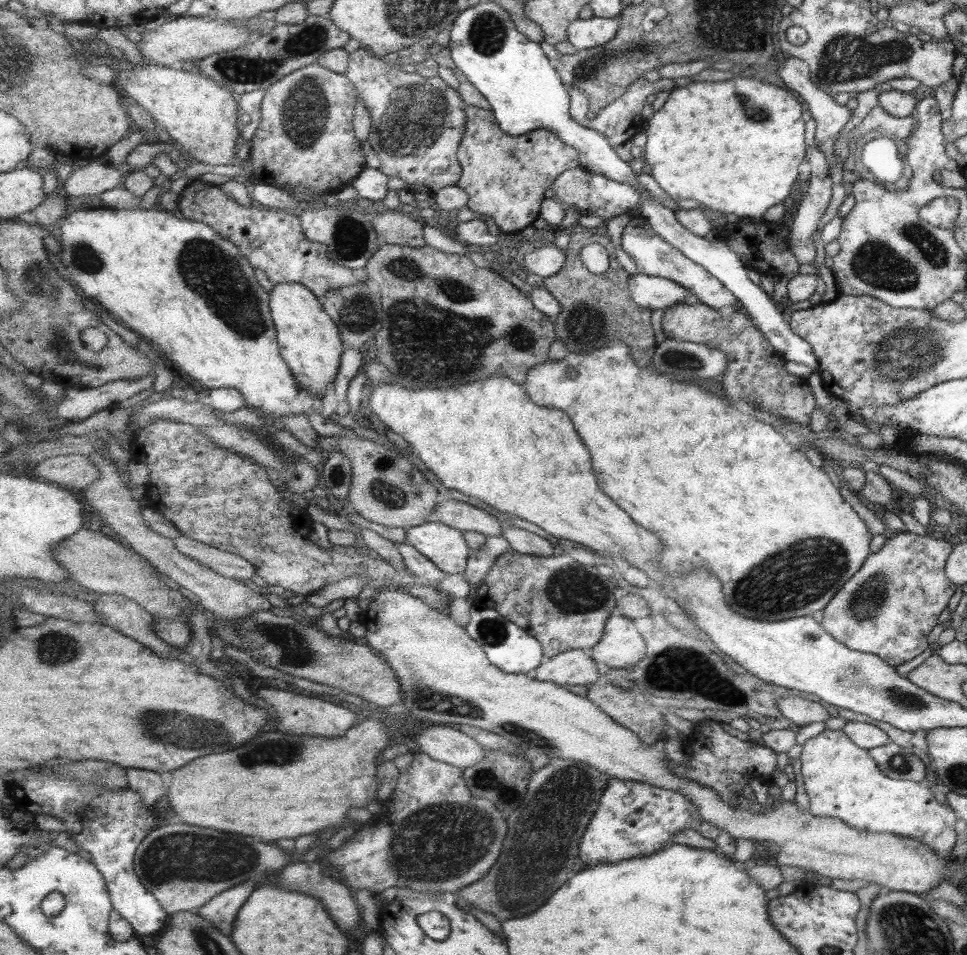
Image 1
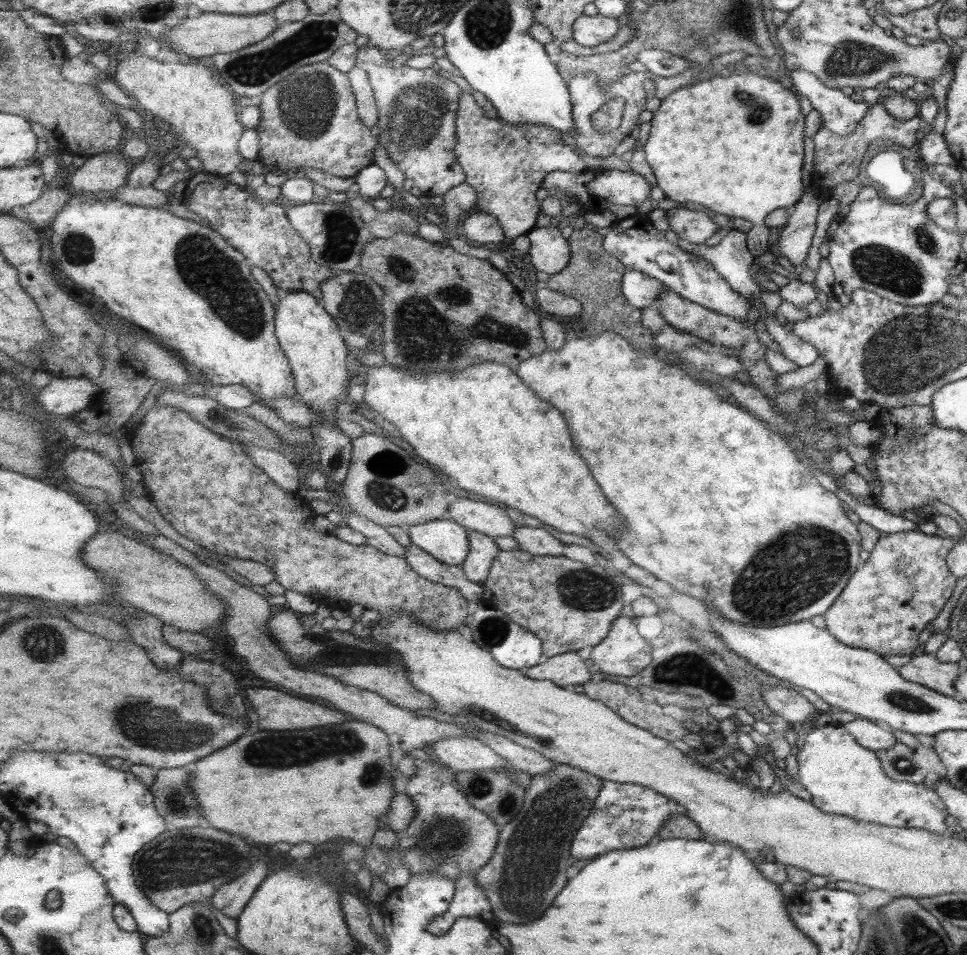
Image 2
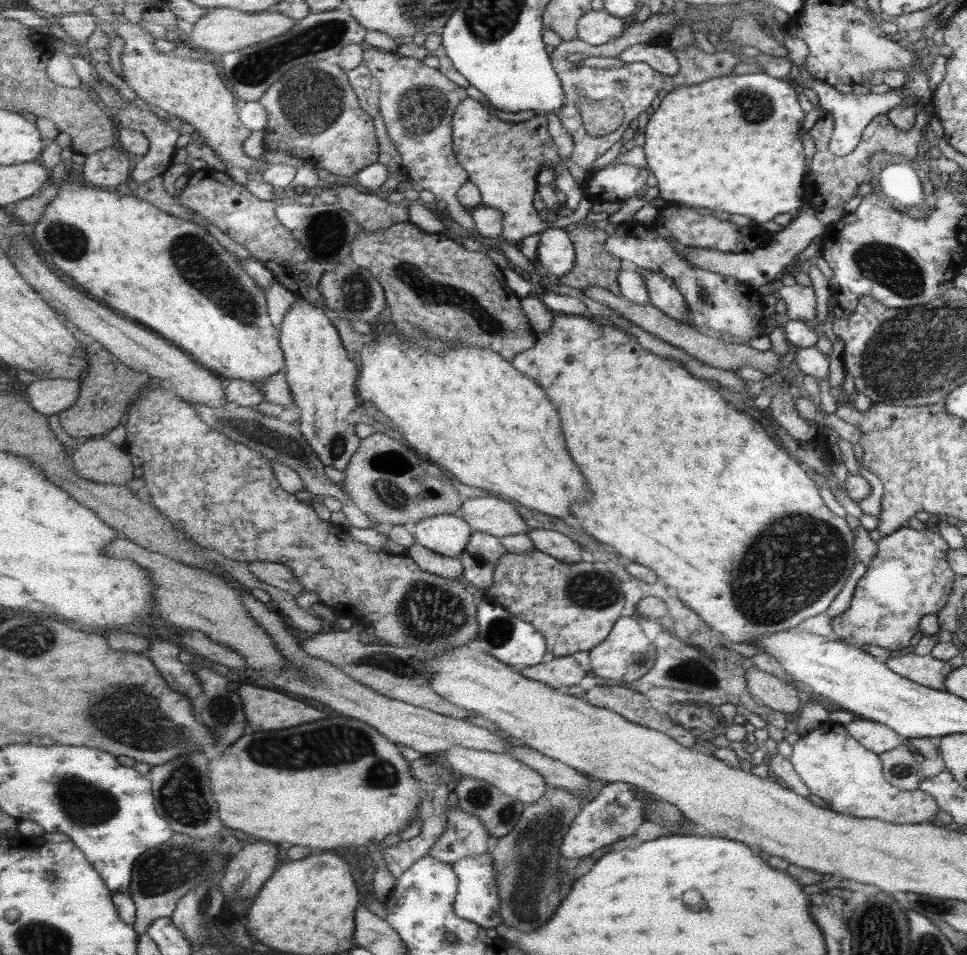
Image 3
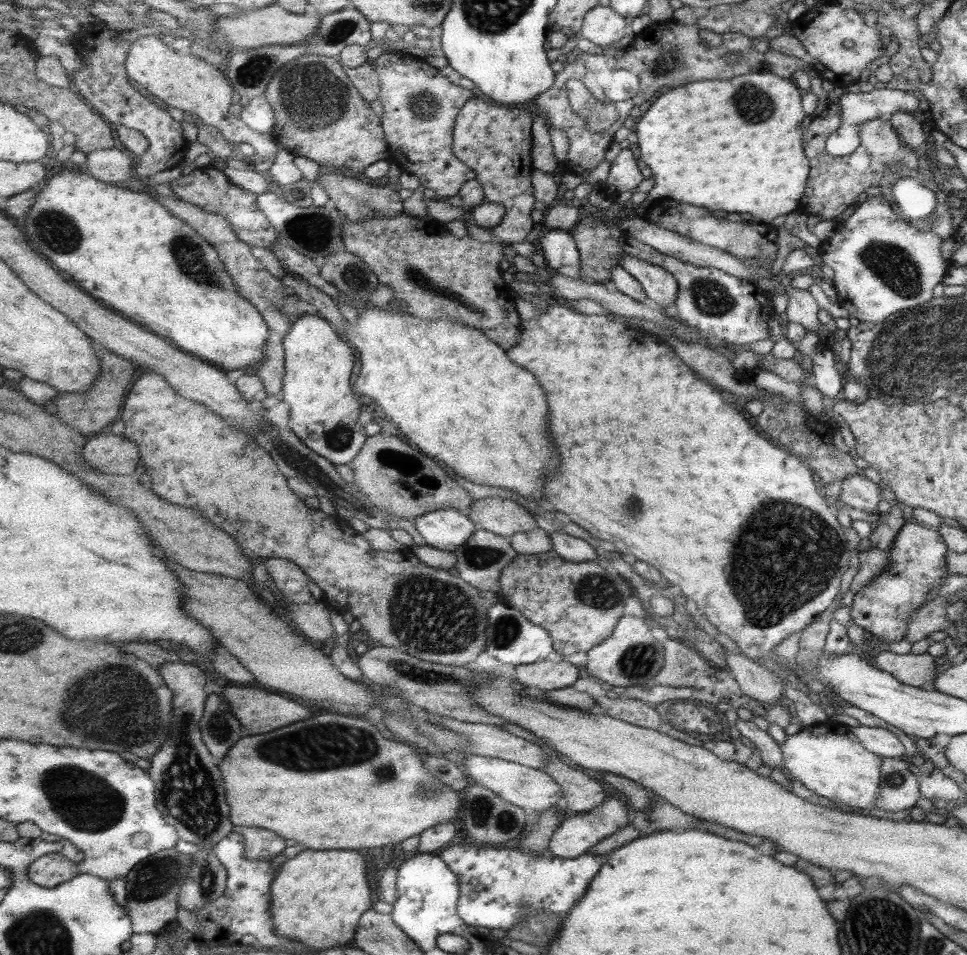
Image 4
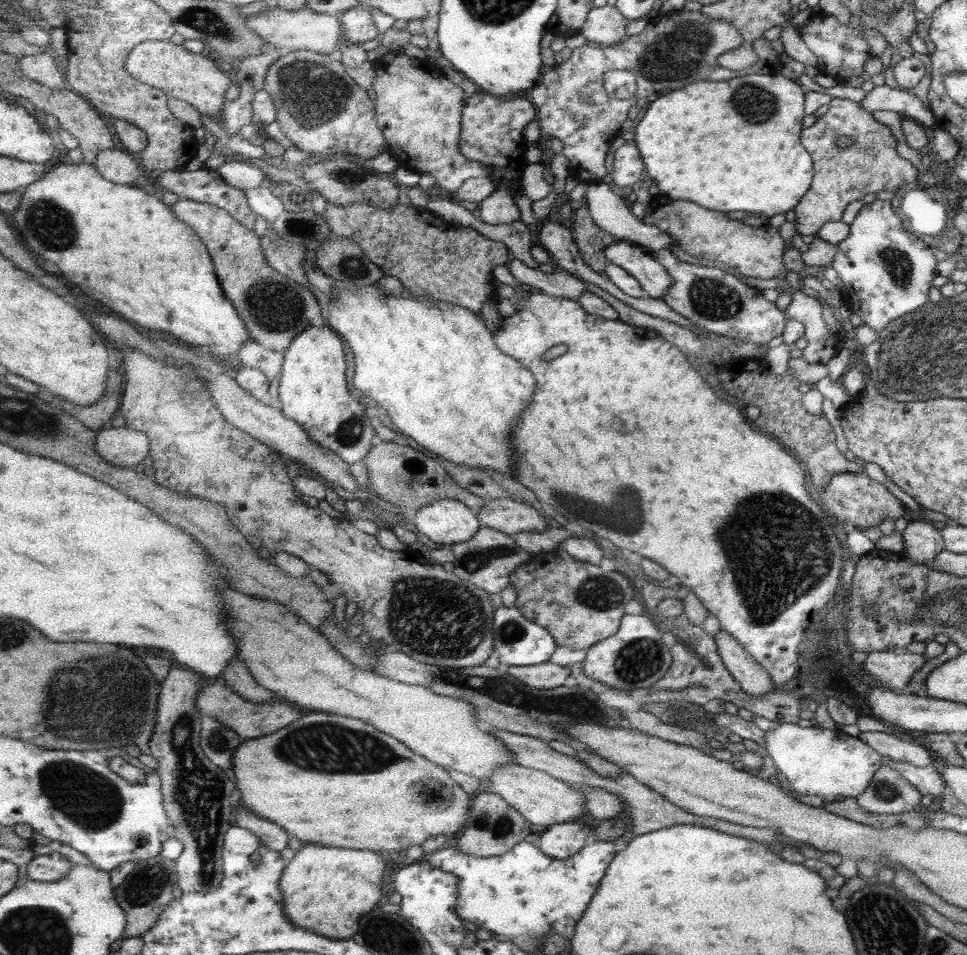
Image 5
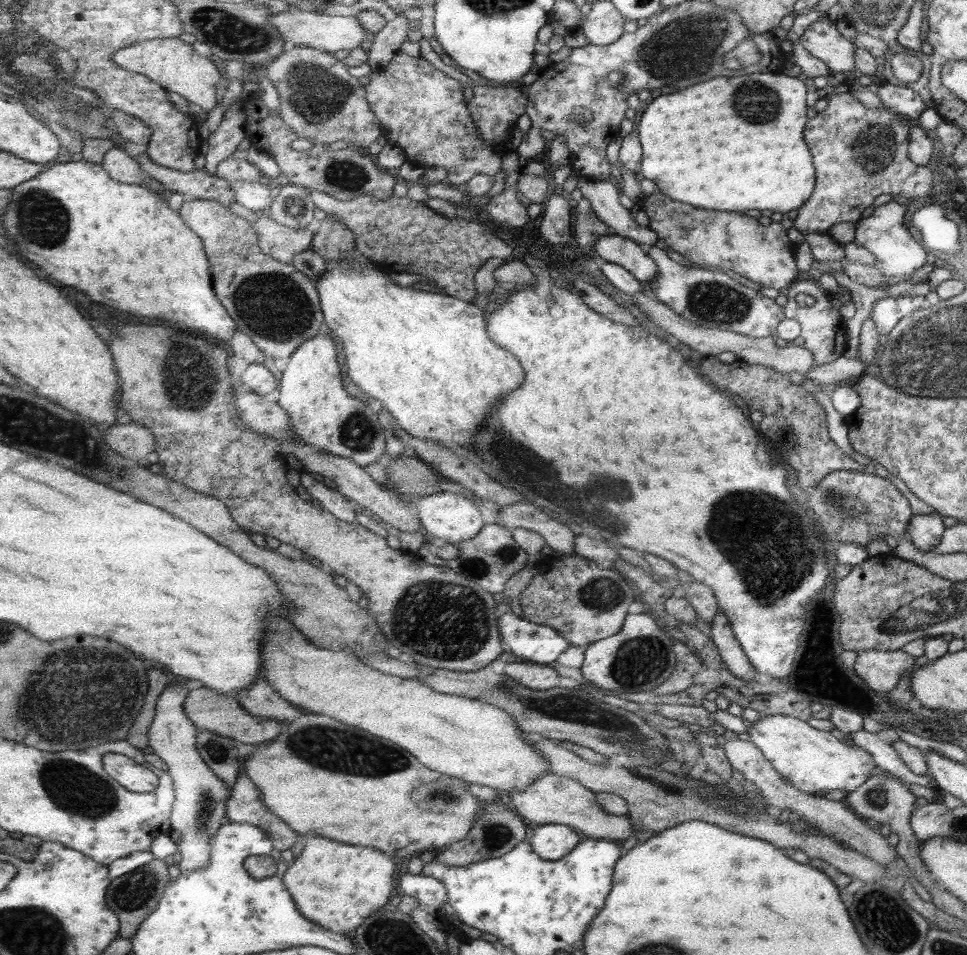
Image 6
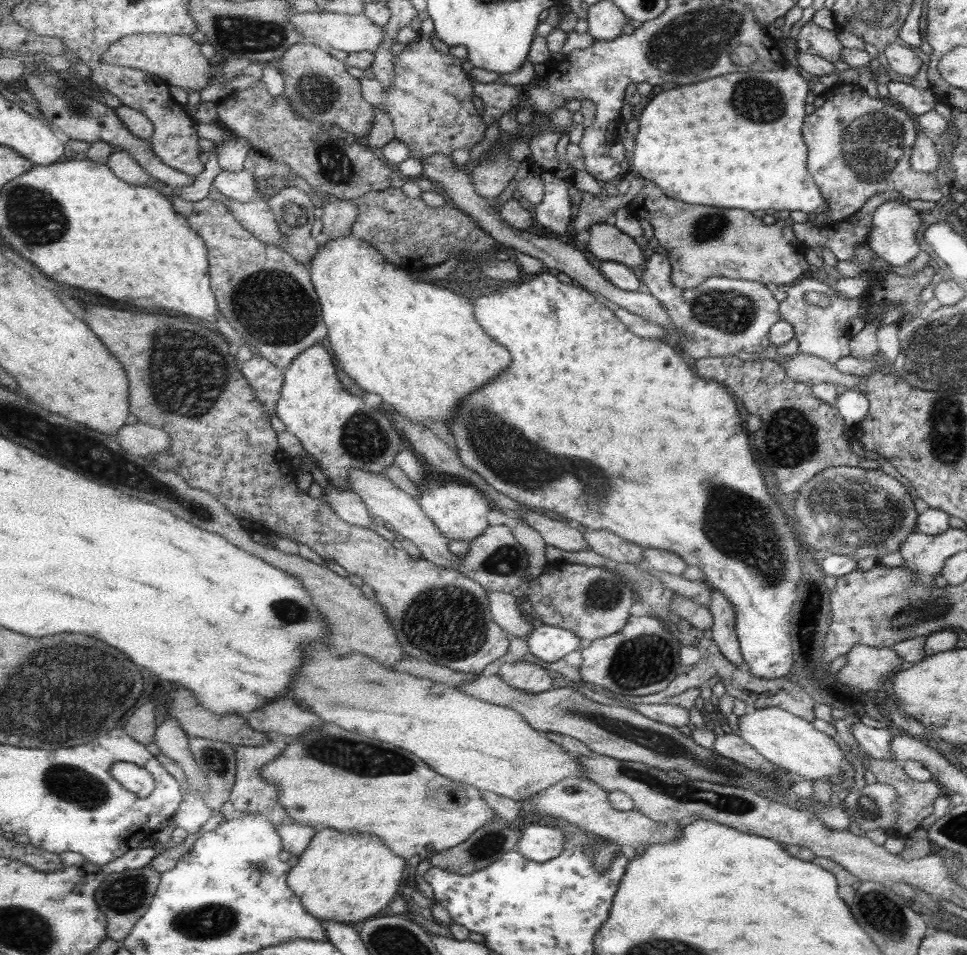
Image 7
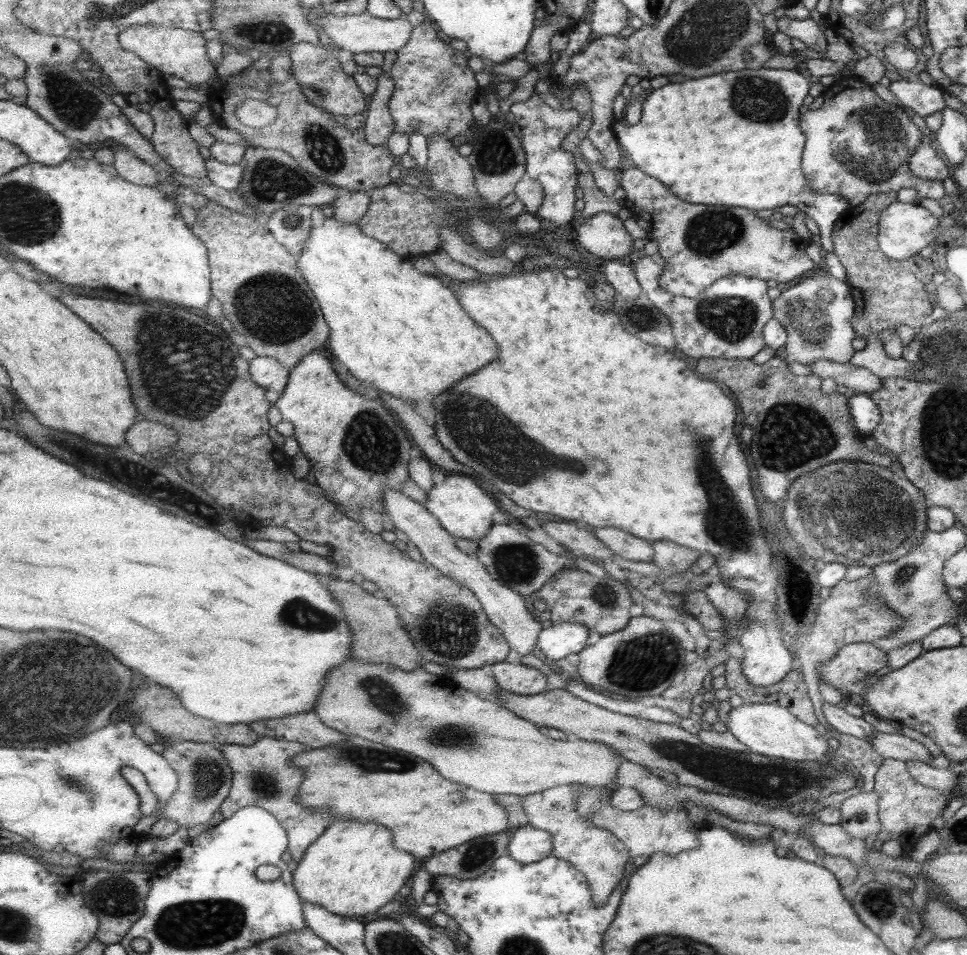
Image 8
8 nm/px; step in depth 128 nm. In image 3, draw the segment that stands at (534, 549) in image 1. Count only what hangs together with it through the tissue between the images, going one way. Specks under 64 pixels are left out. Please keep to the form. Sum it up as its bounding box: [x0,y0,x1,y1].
[528,528,585,563]

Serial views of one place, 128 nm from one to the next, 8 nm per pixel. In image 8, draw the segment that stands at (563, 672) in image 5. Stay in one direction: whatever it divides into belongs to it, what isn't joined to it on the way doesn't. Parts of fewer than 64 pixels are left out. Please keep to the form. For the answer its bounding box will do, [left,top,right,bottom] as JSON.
[491,661,549,695]

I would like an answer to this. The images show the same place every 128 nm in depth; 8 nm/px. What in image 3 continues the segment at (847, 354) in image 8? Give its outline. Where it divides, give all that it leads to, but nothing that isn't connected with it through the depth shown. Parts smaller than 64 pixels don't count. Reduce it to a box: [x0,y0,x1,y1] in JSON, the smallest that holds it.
[774,283,815,323]

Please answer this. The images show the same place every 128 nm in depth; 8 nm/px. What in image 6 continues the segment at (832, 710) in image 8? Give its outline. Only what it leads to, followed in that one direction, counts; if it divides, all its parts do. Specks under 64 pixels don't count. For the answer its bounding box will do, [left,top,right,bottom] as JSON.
[847,729,932,787]

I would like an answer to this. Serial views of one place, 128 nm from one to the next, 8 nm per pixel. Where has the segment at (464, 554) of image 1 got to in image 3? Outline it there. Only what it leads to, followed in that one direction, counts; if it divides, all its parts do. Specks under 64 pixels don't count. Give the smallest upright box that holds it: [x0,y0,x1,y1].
[413,514,474,558]

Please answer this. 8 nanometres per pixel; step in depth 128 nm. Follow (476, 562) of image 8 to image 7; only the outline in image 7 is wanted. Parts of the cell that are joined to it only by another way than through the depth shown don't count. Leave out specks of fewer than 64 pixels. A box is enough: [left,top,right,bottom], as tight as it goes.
[349,468,534,640]

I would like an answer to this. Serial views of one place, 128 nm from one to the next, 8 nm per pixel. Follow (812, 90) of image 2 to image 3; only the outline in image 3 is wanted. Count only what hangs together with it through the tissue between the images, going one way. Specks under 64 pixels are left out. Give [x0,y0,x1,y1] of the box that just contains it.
[801,77,910,157]

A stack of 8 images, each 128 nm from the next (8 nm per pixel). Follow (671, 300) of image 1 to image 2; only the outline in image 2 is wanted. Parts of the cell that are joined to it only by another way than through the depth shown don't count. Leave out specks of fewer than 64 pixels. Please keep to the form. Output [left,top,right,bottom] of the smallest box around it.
[623,268,666,308]

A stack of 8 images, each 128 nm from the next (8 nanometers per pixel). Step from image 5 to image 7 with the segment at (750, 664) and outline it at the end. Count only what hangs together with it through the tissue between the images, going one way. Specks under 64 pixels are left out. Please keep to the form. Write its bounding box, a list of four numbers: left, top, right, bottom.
[708,586,744,667]

